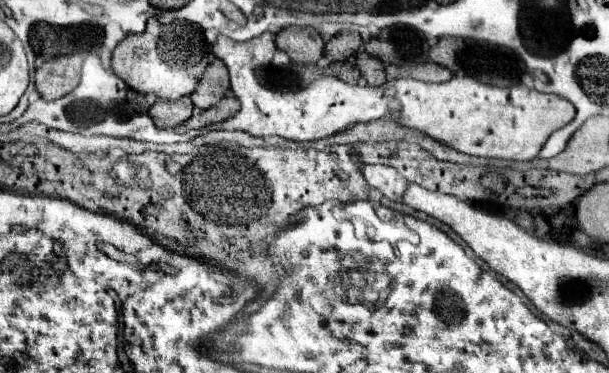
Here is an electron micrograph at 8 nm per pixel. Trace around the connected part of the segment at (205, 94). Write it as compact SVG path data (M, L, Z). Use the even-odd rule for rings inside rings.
M215 58L205 68L205 72L203 72L203 76L201 76L195 92L191 94L191 100L193 100L193 104L197 108L207 110L213 104L217 104L225 96L227 90L229 90L229 74L227 74L227 68L225 68L225 64L221 60Z

